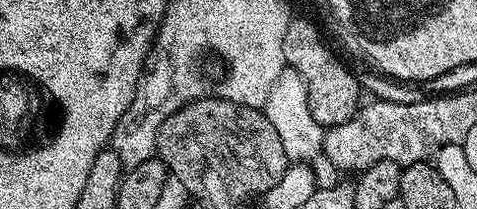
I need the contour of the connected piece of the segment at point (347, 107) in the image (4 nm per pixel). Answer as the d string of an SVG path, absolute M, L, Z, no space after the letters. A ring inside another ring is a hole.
M293 18L285 30L285 58L296 68L308 87L309 110L324 130L352 120L361 107L359 80L331 53L321 33L311 20Z

